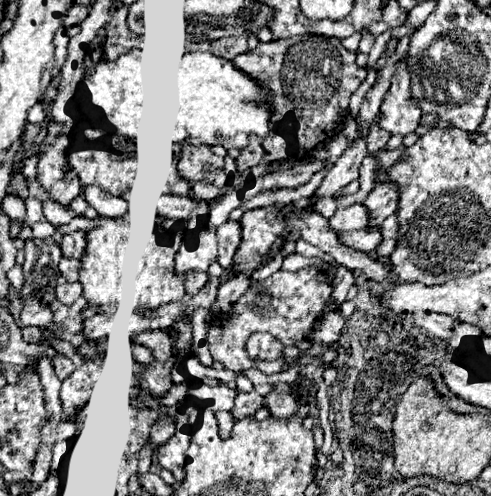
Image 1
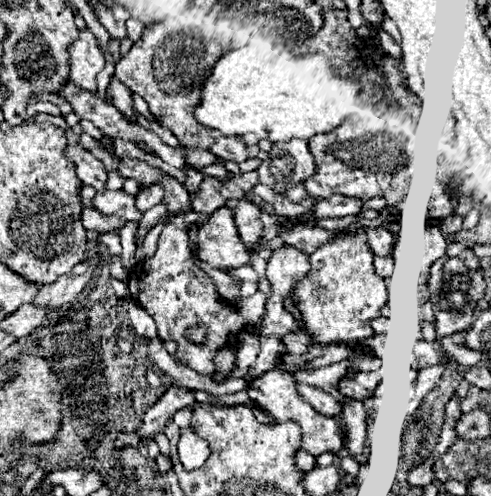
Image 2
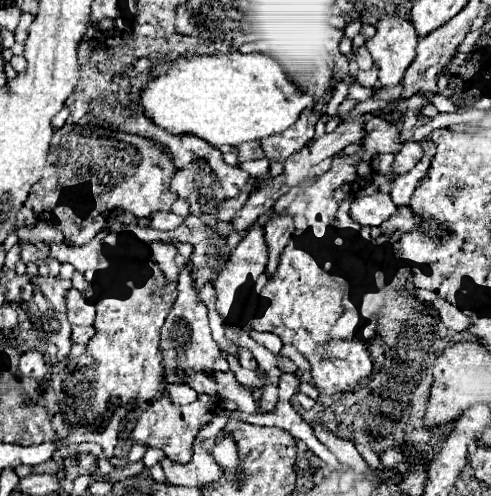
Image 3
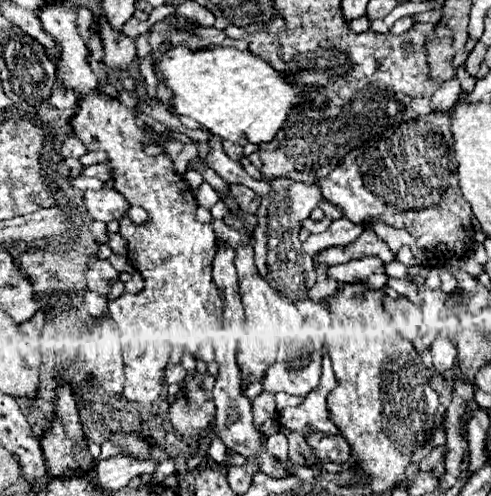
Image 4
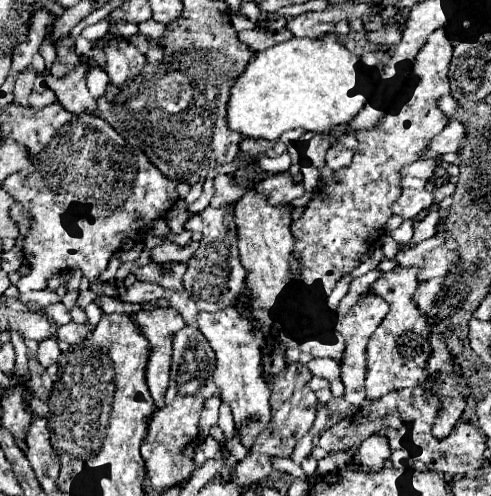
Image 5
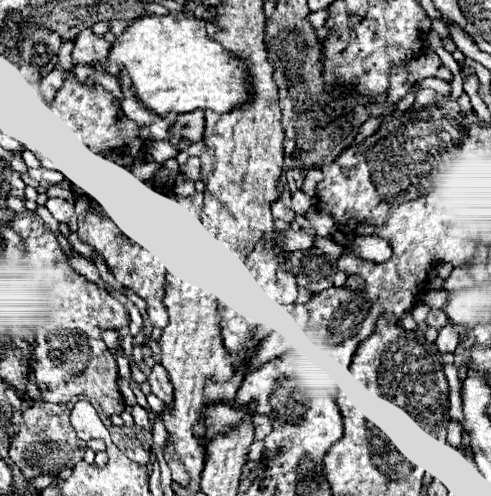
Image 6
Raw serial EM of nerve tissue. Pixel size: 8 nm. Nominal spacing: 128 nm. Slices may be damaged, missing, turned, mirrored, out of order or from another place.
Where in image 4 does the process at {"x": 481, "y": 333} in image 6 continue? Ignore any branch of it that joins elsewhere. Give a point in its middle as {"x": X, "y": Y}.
{"x": 486, "y": 379}

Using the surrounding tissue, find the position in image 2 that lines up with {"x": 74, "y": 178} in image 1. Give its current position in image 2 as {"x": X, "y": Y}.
{"x": 388, "y": 175}

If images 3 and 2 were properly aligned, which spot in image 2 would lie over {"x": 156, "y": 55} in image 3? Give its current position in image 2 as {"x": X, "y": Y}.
{"x": 324, "y": 57}

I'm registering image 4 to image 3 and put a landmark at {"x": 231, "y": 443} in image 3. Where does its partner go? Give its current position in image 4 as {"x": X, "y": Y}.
{"x": 253, "y": 444}

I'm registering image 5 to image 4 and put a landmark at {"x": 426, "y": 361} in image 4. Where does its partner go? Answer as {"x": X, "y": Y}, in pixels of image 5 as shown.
{"x": 58, "y": 361}

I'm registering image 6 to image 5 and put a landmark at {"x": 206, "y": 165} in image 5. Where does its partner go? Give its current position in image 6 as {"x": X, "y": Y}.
{"x": 293, "y": 154}

